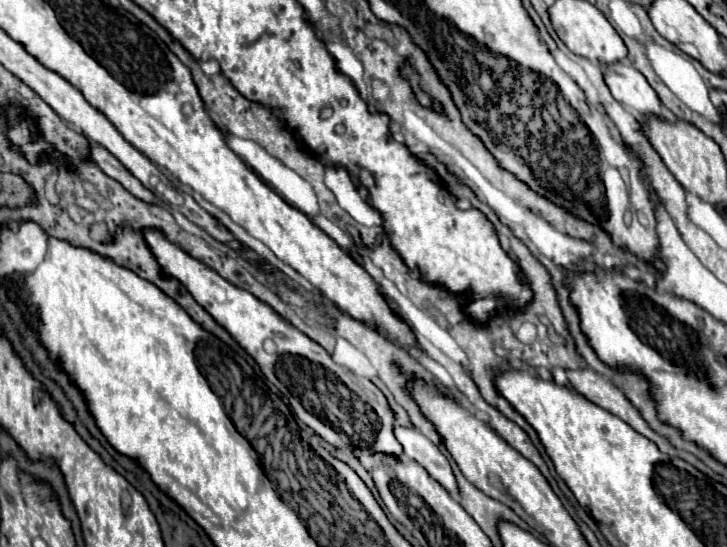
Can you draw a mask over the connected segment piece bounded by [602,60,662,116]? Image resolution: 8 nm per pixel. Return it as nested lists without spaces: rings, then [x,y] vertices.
[[[626,60],[612,62],[602,66],[604,82],[610,88],[612,96],[630,106],[640,114],[658,114],[662,116],[662,104],[658,94],[650,88],[646,78]]]

